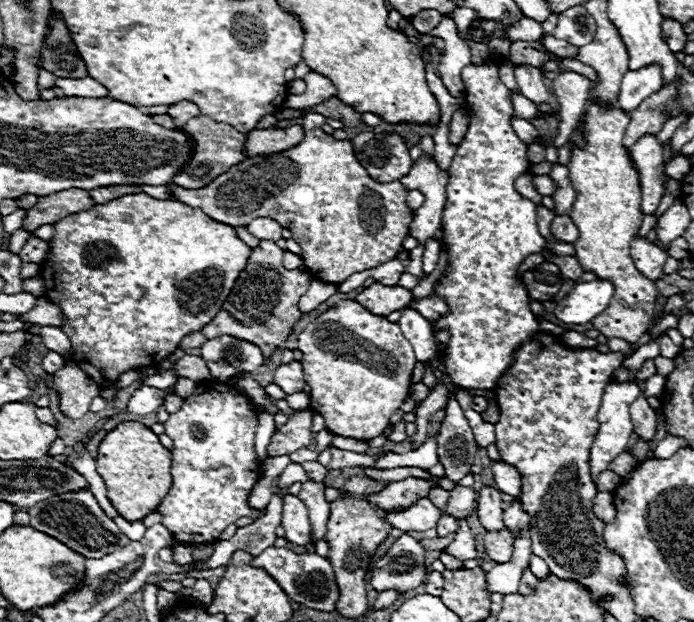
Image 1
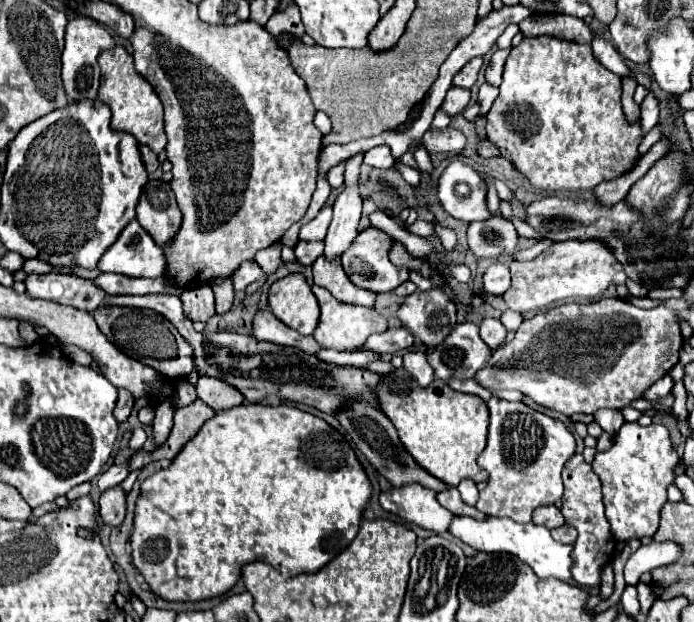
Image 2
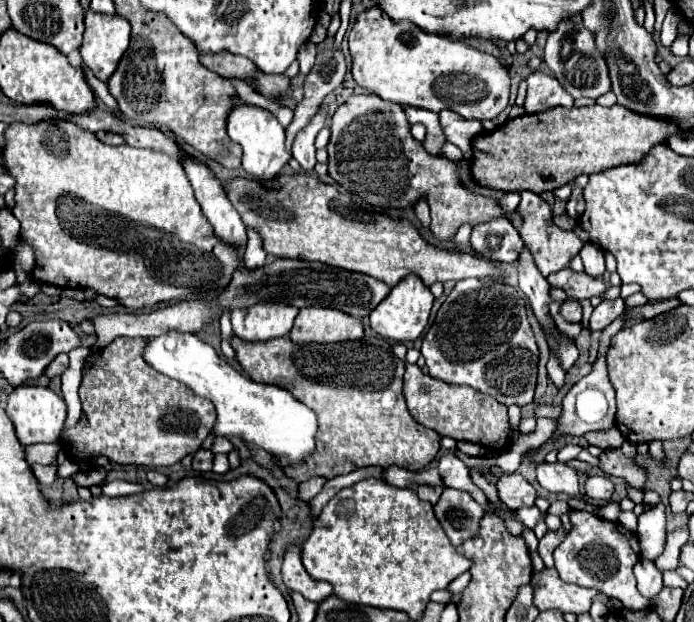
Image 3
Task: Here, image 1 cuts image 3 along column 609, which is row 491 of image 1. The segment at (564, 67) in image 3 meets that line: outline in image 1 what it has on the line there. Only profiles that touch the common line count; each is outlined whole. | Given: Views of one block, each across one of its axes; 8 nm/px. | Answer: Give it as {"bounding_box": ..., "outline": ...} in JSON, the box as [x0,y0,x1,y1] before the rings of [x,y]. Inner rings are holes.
{"bounding_box":[26,490,130,558],"outline":[[[90,490],[56,494],[44,502],[38,502],[36,506],[30,506],[26,512],[30,514],[32,528],[64,542],[74,552],[78,552],[86,558],[102,558],[106,554],[112,554],[120,548],[124,548],[130,542],[120,532],[120,528],[104,514],[104,510],[98,506],[98,502]]]}

